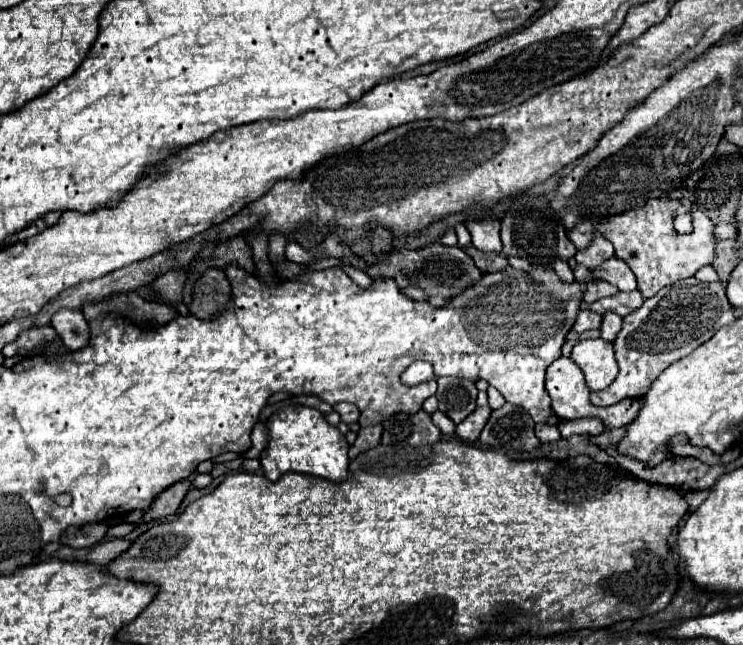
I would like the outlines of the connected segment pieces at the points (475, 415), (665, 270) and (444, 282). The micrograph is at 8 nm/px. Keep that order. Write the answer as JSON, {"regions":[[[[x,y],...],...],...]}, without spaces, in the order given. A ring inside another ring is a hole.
{"regions":[[[[487,405],[487,407],[477,407],[465,421],[461,421],[461,423],[457,425],[455,435],[457,435],[461,441],[465,441],[465,443],[475,443],[475,441],[479,439],[481,431],[483,431],[483,427],[485,427],[485,423],[487,423],[491,411],[493,411],[493,409],[491,409],[489,405]]],[[[649,199],[641,211],[625,211],[625,215],[615,215],[613,219],[605,219],[595,227],[601,231],[605,239],[609,239],[615,247],[615,257],[625,261],[637,277],[637,289],[643,297],[653,297],[661,287],[683,279],[693,277],[701,267],[711,265],[715,259],[715,225],[713,221],[693,207],[689,201],[671,201],[671,199]],[[687,205],[689,215],[693,217],[693,231],[689,235],[681,235],[673,227],[677,207]]],[[[433,243],[419,251],[395,251],[389,257],[381,259],[377,265],[367,269],[367,275],[371,279],[377,279],[377,277],[395,279],[397,273],[403,273],[411,281],[411,285],[421,287],[427,295],[427,301],[433,307],[443,307],[453,297],[467,291],[467,287],[473,287],[483,279],[483,273],[475,267],[473,259],[465,251],[461,251],[459,247],[447,247],[443,243]]]]}

